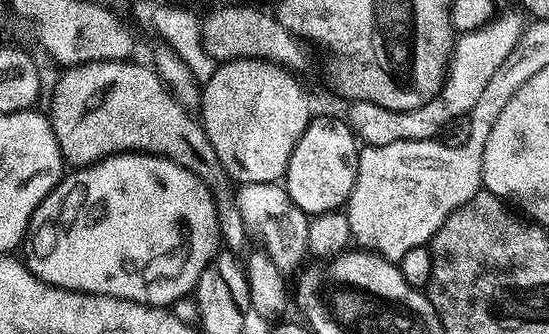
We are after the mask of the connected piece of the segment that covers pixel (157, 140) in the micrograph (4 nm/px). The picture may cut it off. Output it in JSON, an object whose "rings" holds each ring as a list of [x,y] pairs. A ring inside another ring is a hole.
{"rings":[[[130,59],[102,60],[88,64],[73,64],[66,70],[60,71],[63,73],[60,74],[59,81],[51,92],[49,119],[64,161],[71,166],[86,166],[110,156],[119,156],[122,152],[164,156],[177,166],[189,170],[197,178],[201,178],[201,182],[211,189],[222,243],[228,249],[239,250],[239,247],[249,240],[249,233],[235,201],[236,189],[233,187],[233,181],[225,166],[221,166],[221,158],[217,158],[217,150],[213,150],[213,142],[205,134],[202,123],[196,117],[194,120],[191,117],[194,115],[171,95],[170,88],[164,84],[154,67],[147,65],[146,68],[143,64],[131,63]]]}

